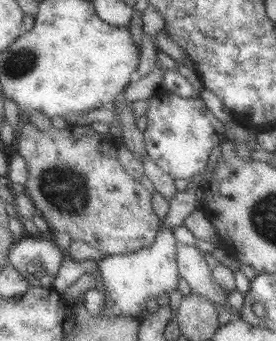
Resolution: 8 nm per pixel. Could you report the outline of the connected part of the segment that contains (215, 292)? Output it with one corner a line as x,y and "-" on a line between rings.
177,243
176,258
180,276
187,281
192,294
209,300
217,309
230,307
227,292
217,285
209,264
197,246

